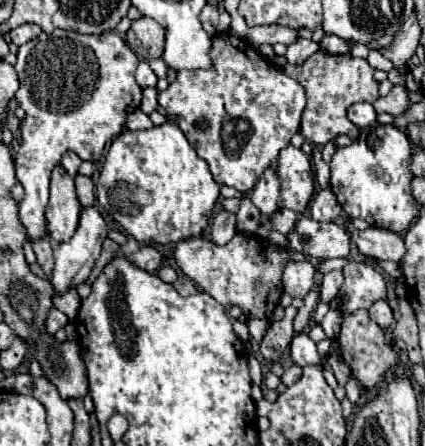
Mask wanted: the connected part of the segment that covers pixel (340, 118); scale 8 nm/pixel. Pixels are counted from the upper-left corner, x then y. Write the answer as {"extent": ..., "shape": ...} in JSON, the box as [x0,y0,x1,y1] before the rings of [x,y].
{"extent":[275,52,377,144],"shape":[[[315,52],[309,56],[303,66],[291,66],[285,58],[275,58],[275,64],[283,68],[285,74],[293,76],[307,94],[307,106],[301,118],[301,134],[305,140],[313,144],[327,144],[337,134],[347,134],[349,138],[357,138],[357,126],[347,118],[347,108],[355,102],[369,100],[371,104],[377,100],[377,82],[373,78],[373,68],[363,58],[347,58],[333,56],[329,52]]]}

